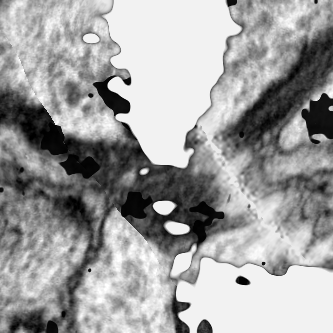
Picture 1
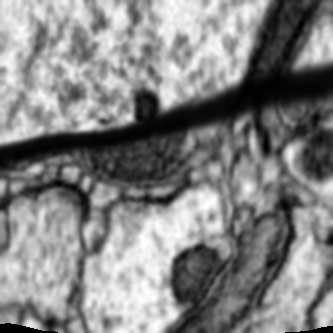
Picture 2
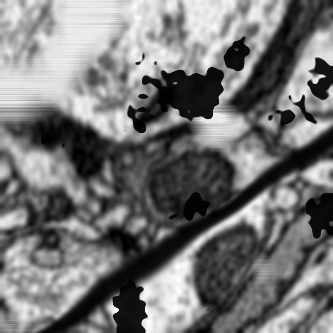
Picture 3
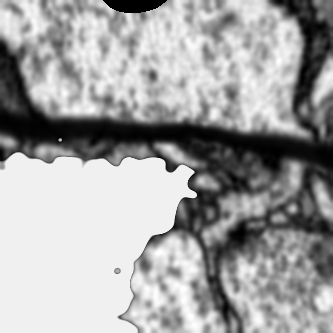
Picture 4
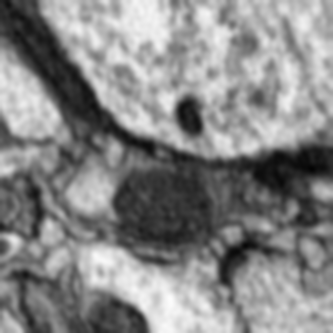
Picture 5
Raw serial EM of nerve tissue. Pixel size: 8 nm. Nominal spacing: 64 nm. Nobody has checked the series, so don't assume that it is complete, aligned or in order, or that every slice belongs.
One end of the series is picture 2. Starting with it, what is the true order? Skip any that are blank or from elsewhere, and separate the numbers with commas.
2, 5, 3, 1, 4

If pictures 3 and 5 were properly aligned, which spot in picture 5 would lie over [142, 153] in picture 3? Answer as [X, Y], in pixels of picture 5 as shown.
[207, 168]

